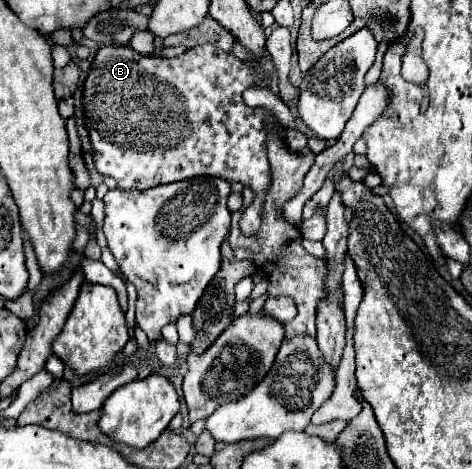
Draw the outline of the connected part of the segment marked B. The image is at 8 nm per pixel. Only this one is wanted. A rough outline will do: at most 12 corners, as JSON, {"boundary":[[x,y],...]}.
{"boundary":[[213,44],[101,46],[83,88],[95,170],[147,190],[271,184],[265,74]]}

